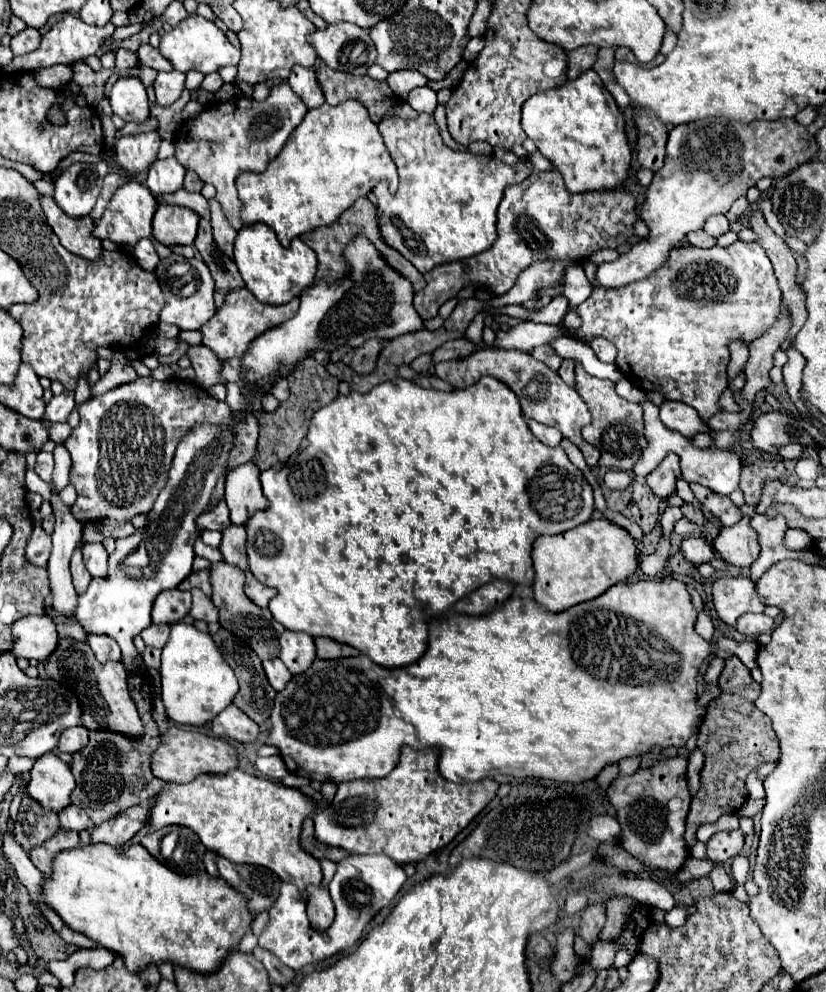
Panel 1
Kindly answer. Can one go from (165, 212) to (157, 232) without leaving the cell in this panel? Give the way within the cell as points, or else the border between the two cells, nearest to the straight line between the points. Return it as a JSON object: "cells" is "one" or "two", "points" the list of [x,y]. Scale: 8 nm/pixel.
{"cells":"one","points":[[159,222]]}

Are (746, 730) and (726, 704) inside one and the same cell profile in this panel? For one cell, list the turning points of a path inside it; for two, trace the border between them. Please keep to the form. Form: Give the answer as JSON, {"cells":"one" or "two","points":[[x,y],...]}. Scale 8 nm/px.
{"cells":"one","points":[[737,719]]}

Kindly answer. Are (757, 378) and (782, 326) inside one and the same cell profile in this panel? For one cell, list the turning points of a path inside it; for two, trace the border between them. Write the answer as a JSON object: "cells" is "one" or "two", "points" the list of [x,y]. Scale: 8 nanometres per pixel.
{"cells":"one","points":[[766,352]]}

